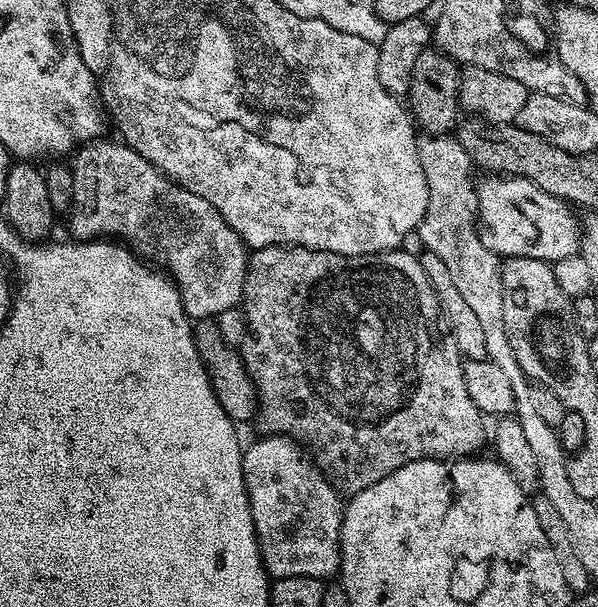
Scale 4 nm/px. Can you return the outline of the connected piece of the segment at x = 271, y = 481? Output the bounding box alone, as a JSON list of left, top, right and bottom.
[241,435,343,579]

